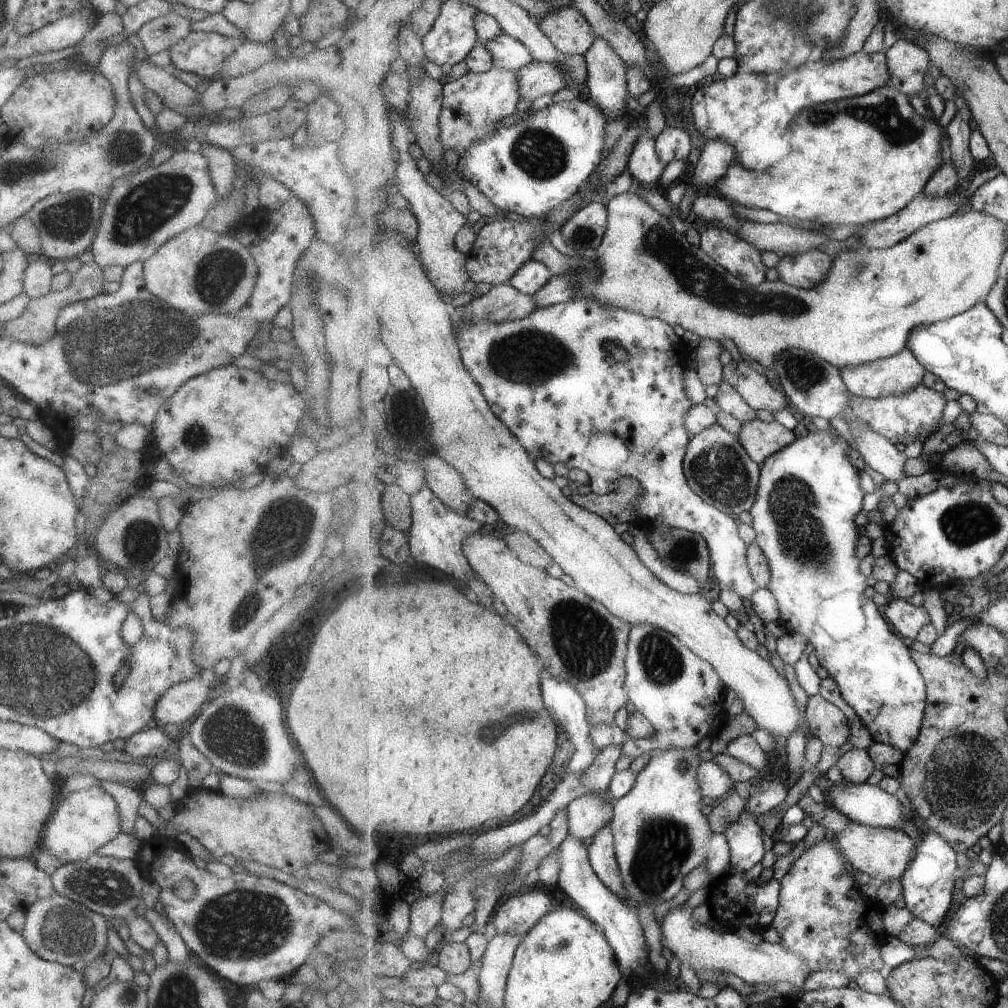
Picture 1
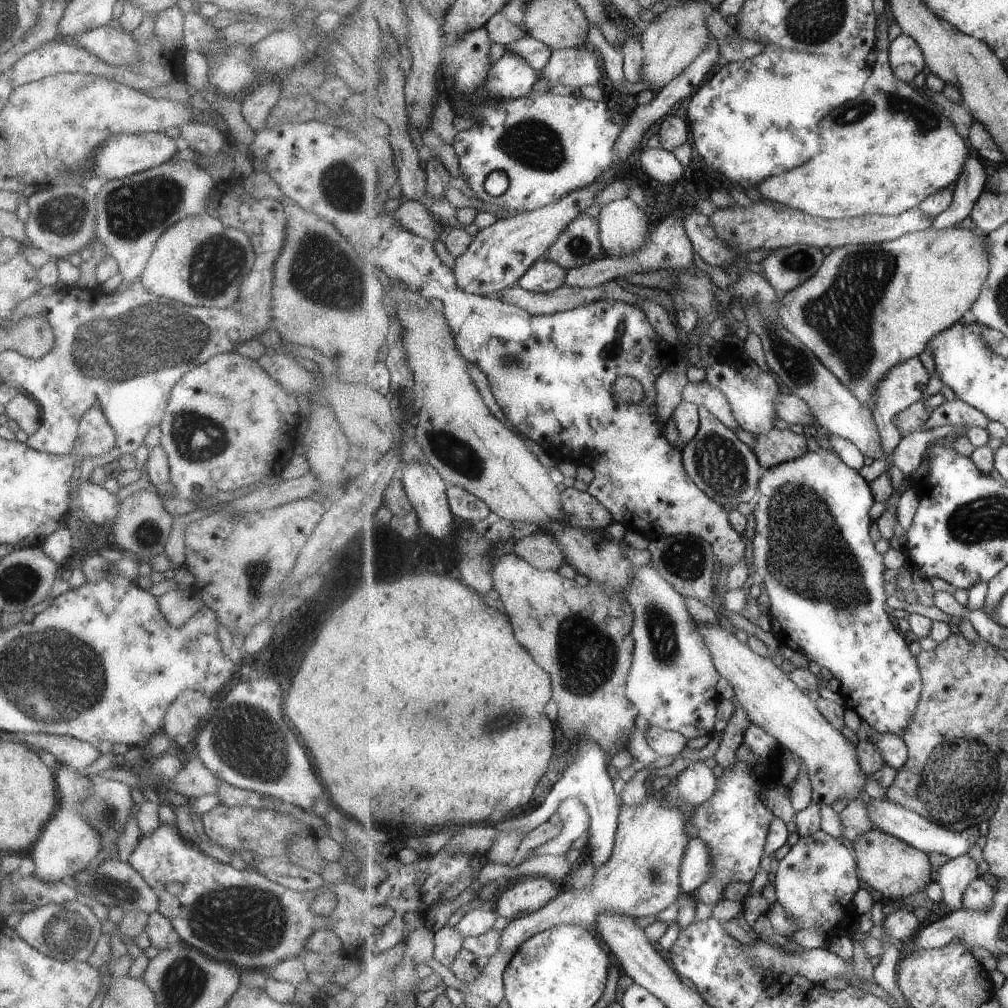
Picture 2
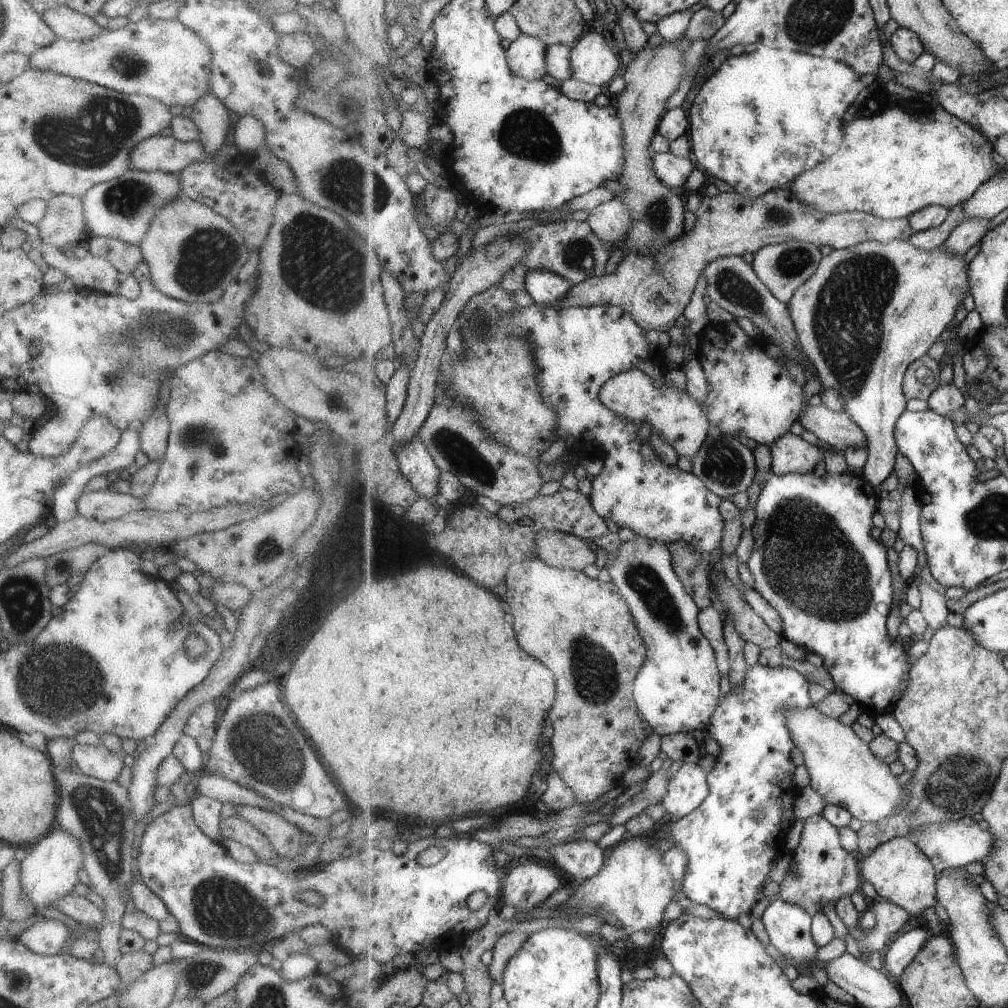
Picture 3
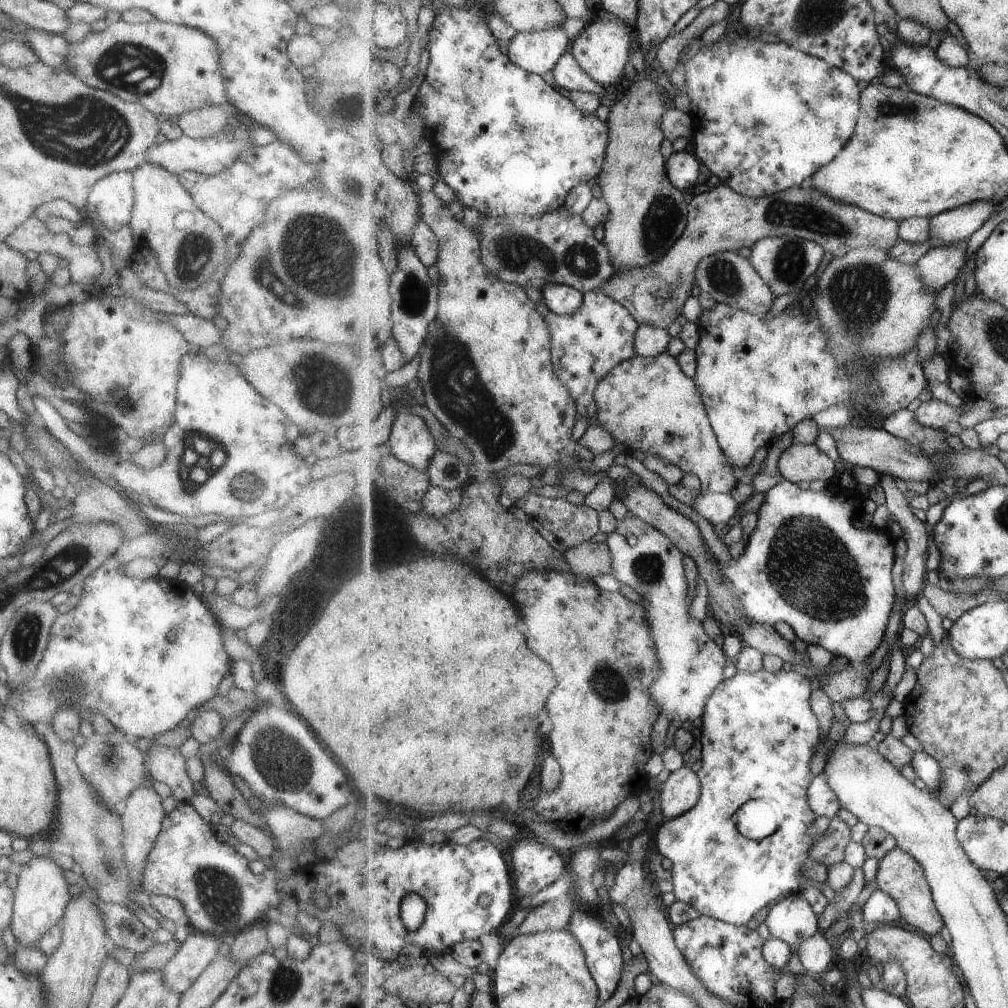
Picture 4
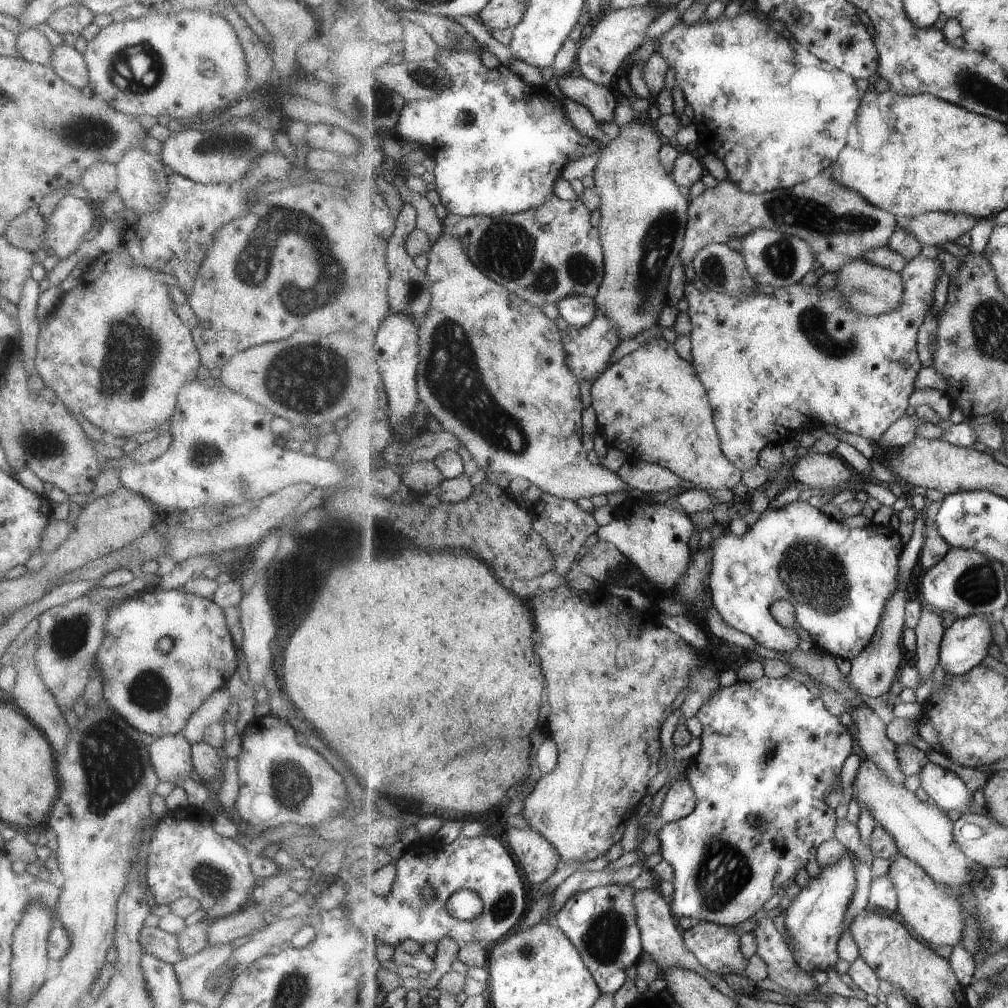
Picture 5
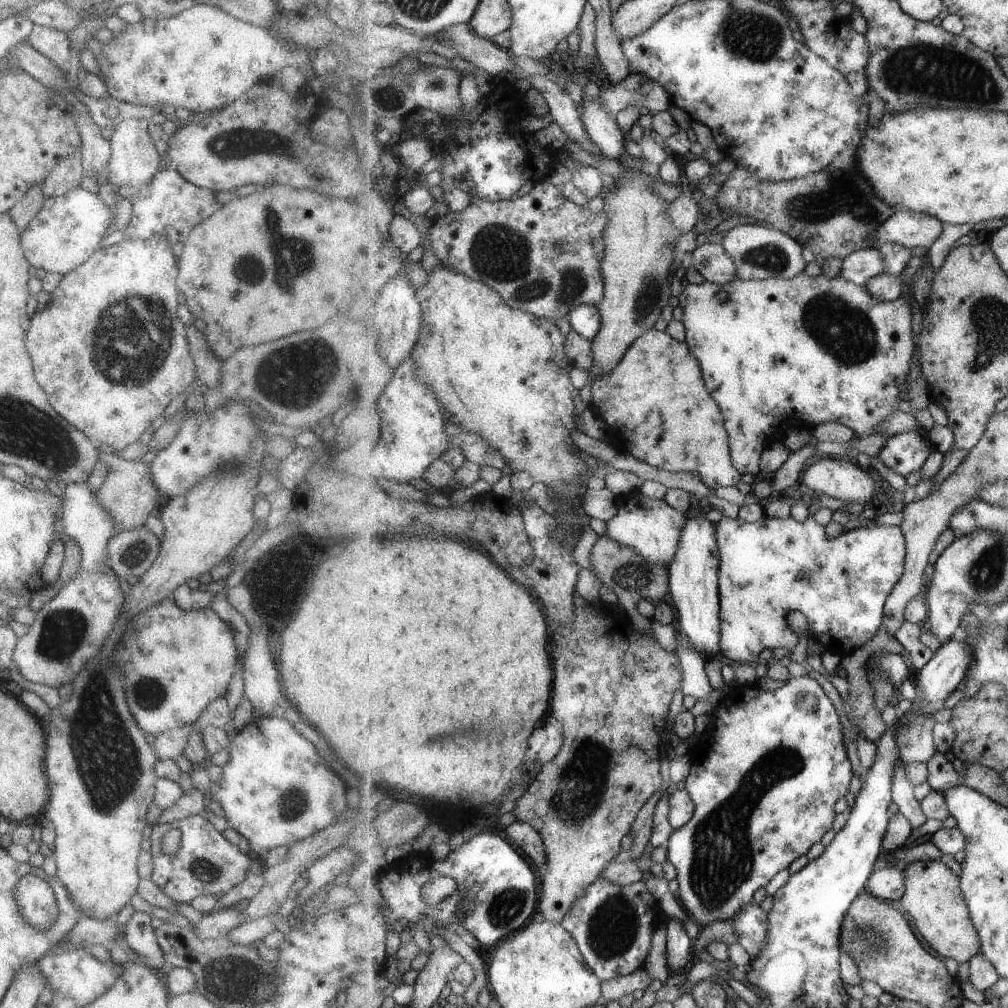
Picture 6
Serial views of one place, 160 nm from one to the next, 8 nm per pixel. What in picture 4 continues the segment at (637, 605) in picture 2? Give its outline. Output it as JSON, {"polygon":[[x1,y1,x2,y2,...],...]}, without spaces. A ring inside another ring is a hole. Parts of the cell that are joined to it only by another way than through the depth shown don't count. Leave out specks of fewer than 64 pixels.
{"polygon":[[637,515,618,521,617,530,607,536,612,552,612,575,630,586,644,599,646,618,661,663,660,676,651,685,651,696,662,714,680,726,699,720,705,714,708,698,723,683,723,670,729,664,721,643,711,638,704,624,692,615,690,588,686,580,685,557,680,548,660,529]]}

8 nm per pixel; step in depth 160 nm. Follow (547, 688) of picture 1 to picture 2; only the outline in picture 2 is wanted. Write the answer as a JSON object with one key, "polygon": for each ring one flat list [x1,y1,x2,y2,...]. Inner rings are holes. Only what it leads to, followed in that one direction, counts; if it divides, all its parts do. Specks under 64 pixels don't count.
{"polygon":[[581,739,572,764,562,771,560,778,555,782,544,801,530,813,533,814,534,829,547,821,553,812,558,810,564,799,580,798,590,814,588,859,597,869,613,856,619,826,619,806,623,805,622,799,617,796,613,788,613,780,609,776,609,764,607,751,596,740]]}

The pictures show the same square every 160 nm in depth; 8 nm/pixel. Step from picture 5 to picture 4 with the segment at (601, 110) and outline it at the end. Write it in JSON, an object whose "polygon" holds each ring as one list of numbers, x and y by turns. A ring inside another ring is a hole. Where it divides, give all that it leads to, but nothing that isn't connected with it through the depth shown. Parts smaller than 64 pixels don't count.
{"polygon":[[570,52,565,53,559,59,553,67,552,74,557,86,564,92,578,90,597,94,599,98,603,96,605,88,581,68,577,59]]}

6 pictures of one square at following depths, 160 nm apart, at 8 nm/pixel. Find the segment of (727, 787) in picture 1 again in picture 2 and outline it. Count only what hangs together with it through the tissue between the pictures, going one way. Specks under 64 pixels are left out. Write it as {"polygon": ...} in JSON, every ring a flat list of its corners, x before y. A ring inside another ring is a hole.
{"polygon":[[704,761,694,762,679,776,670,800,679,805,685,803,698,807,717,792,718,780,719,777,713,774,713,770]]}

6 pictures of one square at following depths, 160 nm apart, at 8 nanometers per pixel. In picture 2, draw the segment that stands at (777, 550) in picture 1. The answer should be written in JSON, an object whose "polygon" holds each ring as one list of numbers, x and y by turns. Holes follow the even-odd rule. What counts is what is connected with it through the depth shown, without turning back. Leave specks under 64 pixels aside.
{"polygon":[[819,448,816,452,807,451,801,458,788,460,768,468,760,482,760,494,761,499,753,512,757,524,755,536,752,540,753,566,755,566,755,577,760,579,765,586,770,602,767,615,771,622,771,632,779,644,789,646,793,651,807,656,810,663,827,668,840,683,837,697,844,699,846,708,857,713,862,720,865,720,873,728,874,732,902,737,908,731,908,727,912,724,920,706,924,680,918,664,918,657,915,657,915,654,909,650,909,644,903,638,903,632,901,634,895,628,885,604,888,596,885,588,883,588,885,586,885,578,883,578,885,576,885,562,883,562,883,556,877,552,873,538,871,538,871,524,874,520,871,520,869,512,871,512,871,506,875,504,875,498,873,498,869,483,857,470,847,466,834,449]]}

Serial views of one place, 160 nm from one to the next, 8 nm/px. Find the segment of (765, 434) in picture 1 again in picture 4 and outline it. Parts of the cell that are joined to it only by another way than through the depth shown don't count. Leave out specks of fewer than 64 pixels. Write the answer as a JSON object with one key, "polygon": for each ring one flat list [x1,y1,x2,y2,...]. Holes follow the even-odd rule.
{"polygon":[[792,443,785,449,779,460,778,468,784,480,802,483,822,480,829,484,839,474,839,464,828,454,825,454,817,443]]}

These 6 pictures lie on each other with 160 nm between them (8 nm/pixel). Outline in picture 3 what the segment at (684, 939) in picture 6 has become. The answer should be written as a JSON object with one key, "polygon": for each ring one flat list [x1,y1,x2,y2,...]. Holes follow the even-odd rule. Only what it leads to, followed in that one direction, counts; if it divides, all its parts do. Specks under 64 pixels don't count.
{"polygon":[[761,664,749,667,745,686,730,691,712,718,708,731,721,747,715,766,708,773,709,796,693,812,667,828,675,845,683,847,688,856,688,867,681,884,684,896,695,903,711,907,736,920,739,914,750,914,759,899,759,888,769,881,769,872,777,851,783,848,787,831,796,820,794,802,799,790,793,782,796,764,791,753,796,747,788,727,788,712,814,706,809,696,809,680,789,667,769,668]]}

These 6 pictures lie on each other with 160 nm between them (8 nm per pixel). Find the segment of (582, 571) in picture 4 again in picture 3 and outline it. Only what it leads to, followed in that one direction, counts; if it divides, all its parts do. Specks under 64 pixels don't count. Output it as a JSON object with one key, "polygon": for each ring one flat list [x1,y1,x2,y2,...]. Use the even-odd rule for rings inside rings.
{"polygon":[[541,529,536,534,534,558,558,569,581,571,594,564,596,545,566,532]]}

